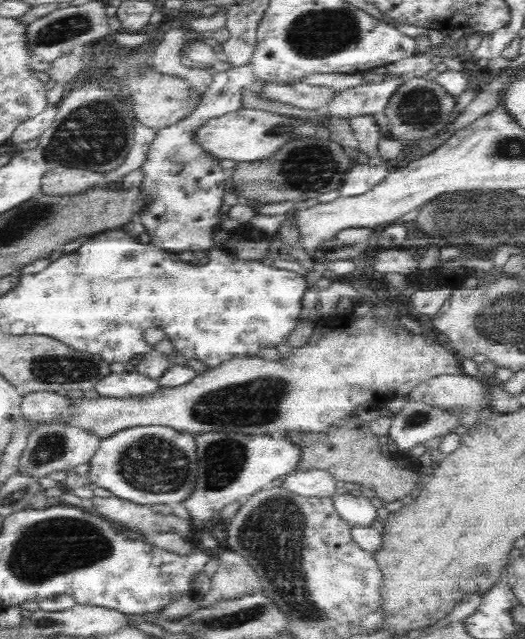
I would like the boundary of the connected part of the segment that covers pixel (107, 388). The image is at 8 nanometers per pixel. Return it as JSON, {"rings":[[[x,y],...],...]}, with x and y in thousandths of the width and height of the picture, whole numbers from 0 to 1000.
{"rings":[[[259,579],[236,581],[232,585],[210,584],[179,606],[189,620],[232,623],[276,618],[297,613],[305,606],[295,595],[269,587]]]}

